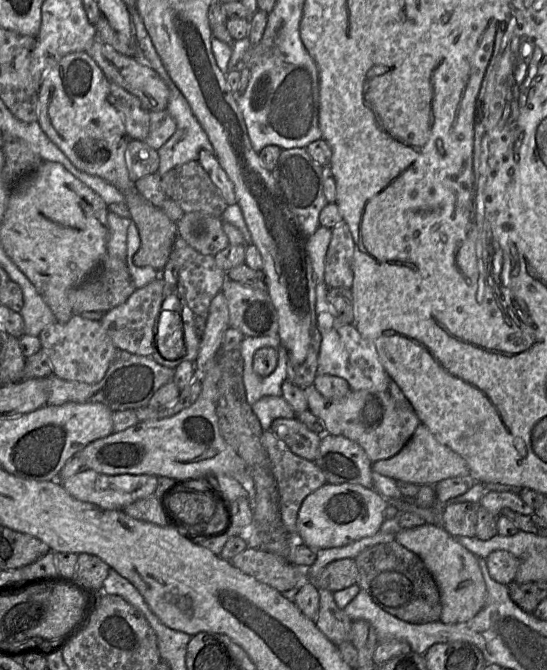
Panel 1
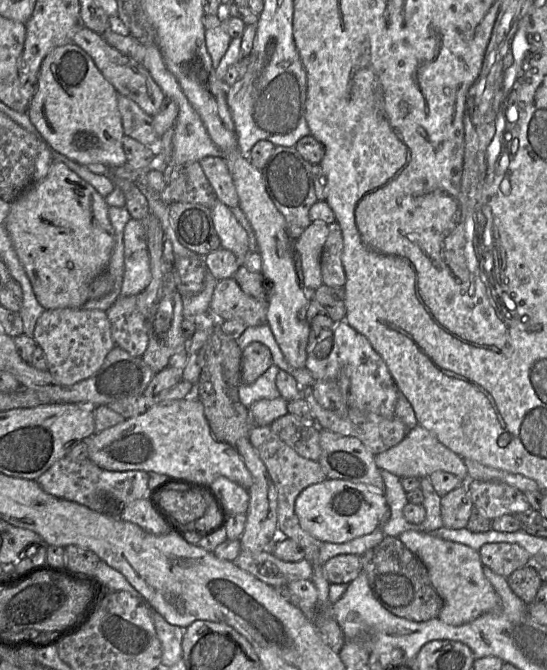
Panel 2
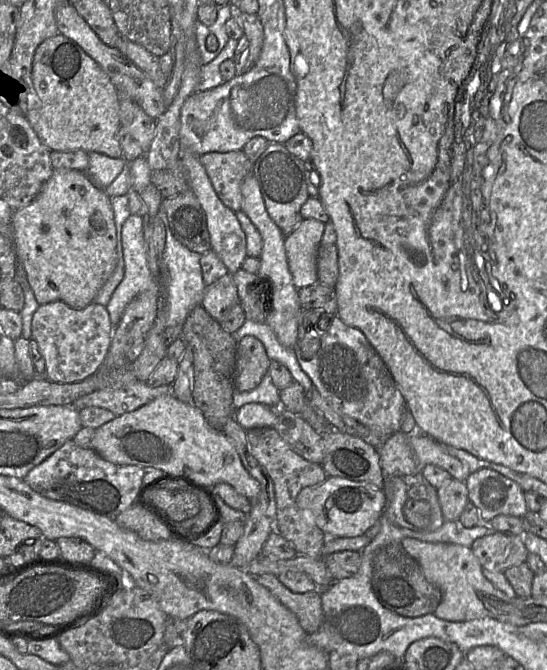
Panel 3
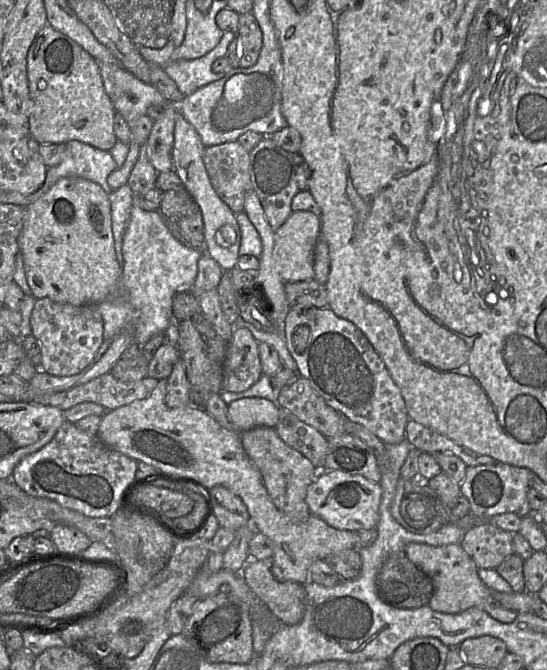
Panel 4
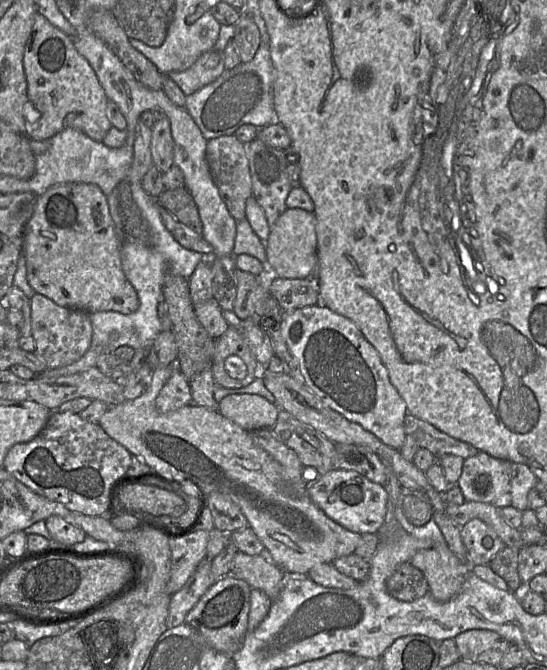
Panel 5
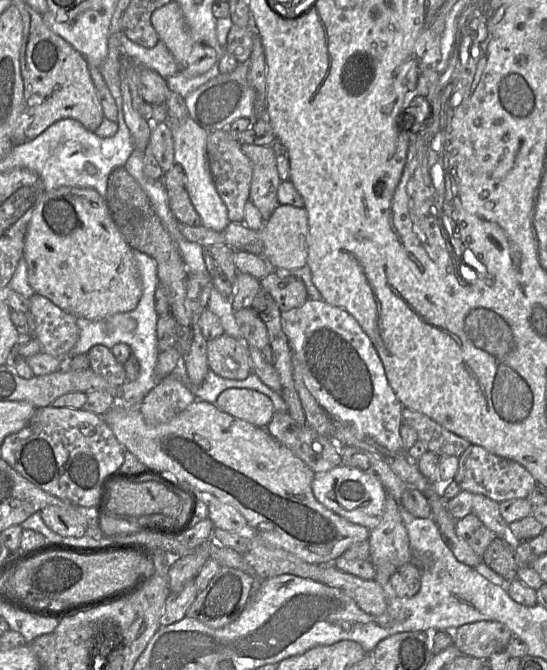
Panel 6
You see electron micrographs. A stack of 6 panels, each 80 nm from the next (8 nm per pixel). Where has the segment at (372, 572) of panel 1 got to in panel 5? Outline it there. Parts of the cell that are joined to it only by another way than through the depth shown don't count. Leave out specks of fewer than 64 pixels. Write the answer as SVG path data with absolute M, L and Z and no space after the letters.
M410 561L397 567L386 581L386 589L392 597L404 602L418 600L430 591L424 574Z

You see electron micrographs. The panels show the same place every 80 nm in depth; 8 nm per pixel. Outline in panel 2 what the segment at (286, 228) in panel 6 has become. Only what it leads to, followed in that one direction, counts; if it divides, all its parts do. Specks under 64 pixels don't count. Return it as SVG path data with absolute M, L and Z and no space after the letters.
M312 221L295 240L295 249L301 259L304 284L310 293L323 284L321 254L328 234L328 225L324 221Z

